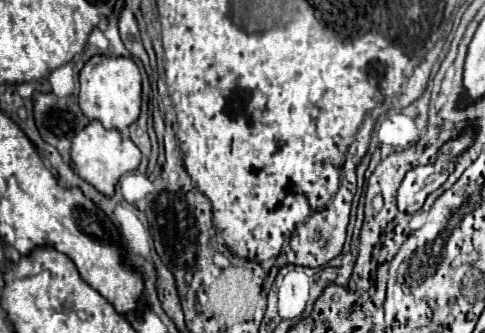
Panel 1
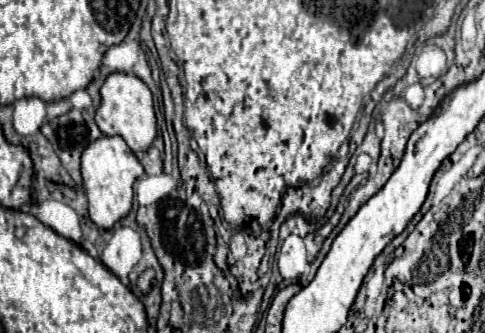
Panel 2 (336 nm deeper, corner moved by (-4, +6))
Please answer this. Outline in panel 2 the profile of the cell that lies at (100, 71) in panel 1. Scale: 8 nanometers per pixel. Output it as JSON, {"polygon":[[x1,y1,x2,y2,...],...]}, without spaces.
{"polygon":[[112,72,100,88,100,106,96,108,96,124,106,136,114,134,122,136,132,152,146,150,156,138,156,116,152,104,154,104,152,92,138,76]]}

